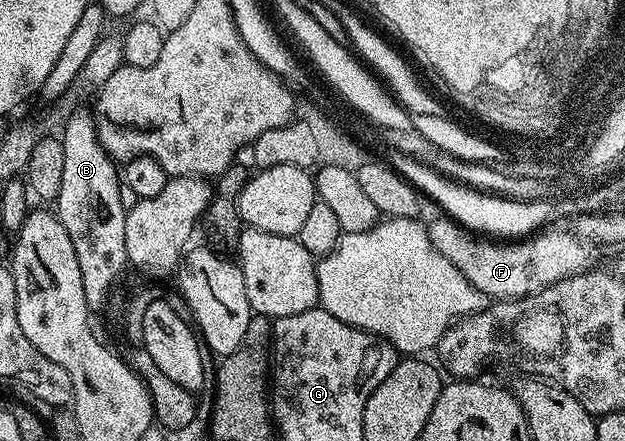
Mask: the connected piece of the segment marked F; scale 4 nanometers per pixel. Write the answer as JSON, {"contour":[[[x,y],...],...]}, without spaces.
{"contour":[[[435,203],[423,206],[422,224],[432,246],[446,255],[446,259],[466,275],[469,283],[490,299],[497,297],[500,301],[513,303],[520,297],[543,294],[551,285],[552,288],[559,286],[562,279],[585,273],[594,265],[593,246],[572,231],[559,233],[556,227],[537,232],[527,239],[485,239],[459,225]]]}

